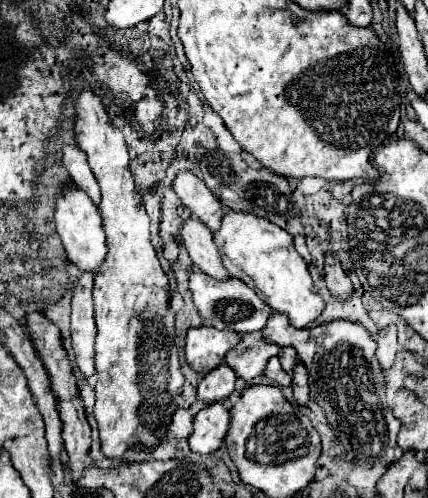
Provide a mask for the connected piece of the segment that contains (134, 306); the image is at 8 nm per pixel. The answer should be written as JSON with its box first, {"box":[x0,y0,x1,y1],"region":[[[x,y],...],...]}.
{"box":[71,82,185,462],"region":[[[87,82],[73,106],[77,146],[87,154],[89,166],[101,188],[99,212],[103,216],[109,252],[97,276],[93,276],[93,272],[83,272],[73,288],[71,338],[81,372],[91,376],[97,368],[107,376],[95,386],[95,420],[99,424],[103,454],[123,462],[129,444],[143,442],[145,446],[153,446],[165,436],[173,408],[171,402],[181,392],[185,378],[179,368],[181,364],[175,346],[175,314],[169,310],[169,282],[151,244],[149,216],[143,198],[133,184],[123,132],[111,122],[101,96],[97,96]]]}

